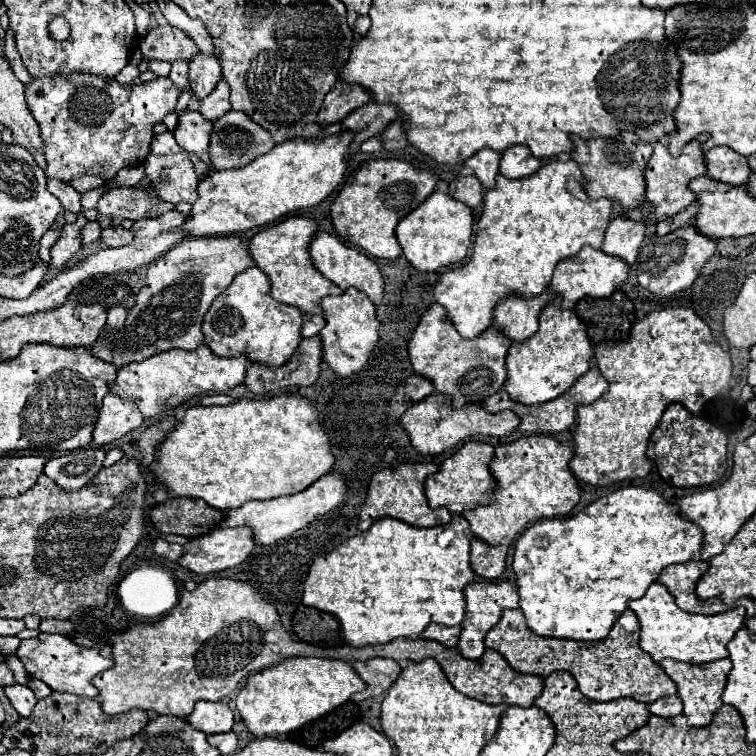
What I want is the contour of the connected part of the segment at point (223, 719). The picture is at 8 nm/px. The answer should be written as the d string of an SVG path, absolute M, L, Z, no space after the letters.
M198 701L194 705L194 711L188 717L188 723L194 725L194 729L200 729L200 731L204 731L208 735L226 733L226 731L232 731L234 713L222 701L218 701L218 703Z

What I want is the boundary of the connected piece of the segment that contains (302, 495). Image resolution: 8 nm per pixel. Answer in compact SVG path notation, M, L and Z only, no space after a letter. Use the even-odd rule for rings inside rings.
M328 473L314 481L306 491L300 491L296 495L276 497L268 501L246 501L238 509L230 509L224 513L224 519L218 523L218 527L250 527L252 539L256 545L270 545L280 539L290 537L294 531L306 527L312 523L318 515L324 515L332 509L336 509L346 497L346 479L336 473Z

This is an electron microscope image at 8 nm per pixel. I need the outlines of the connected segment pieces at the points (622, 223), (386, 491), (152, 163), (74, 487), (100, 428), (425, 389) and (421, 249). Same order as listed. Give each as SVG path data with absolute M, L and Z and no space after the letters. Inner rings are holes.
M614 217L606 229L600 251L604 251L606 255L620 257L632 265L644 241L644 231L646 231L644 223L624 219L624 217Z
M404 463L394 469L382 469L374 473L368 485L368 497L358 515L358 529L366 531L380 517L394 517L414 527L438 527L452 521L448 509L432 509L424 497L424 481L430 473L436 473L434 463Z
M188 153L178 155L148 155L144 161L148 187L154 189L154 195L160 201L178 205L182 201L194 203L196 201L196 185L198 177L194 173L194 165Z
M78 449L68 455L50 459L44 467L44 475L64 491L78 491L96 477L106 453L102 449Z
M108 393L102 401L98 421L94 425L92 443L96 447L114 443L116 439L124 437L128 431L140 427L142 421L144 419L132 401L126 401L114 393Z
M410 375L406 379L406 385L404 385L404 397L410 401L410 403L416 403L416 401L422 401L424 397L432 395L434 393L434 387L430 385L428 379L420 377L420 375Z
M434 191L398 223L396 239L412 267L416 267L418 271L440 271L442 267L460 263L466 257L472 243L472 223L474 217L468 205L450 199L446 193Z

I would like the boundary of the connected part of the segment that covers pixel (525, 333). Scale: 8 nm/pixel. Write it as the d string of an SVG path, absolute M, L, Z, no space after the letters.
M548 291L524 301L522 297L506 297L494 309L494 321L490 327L502 331L512 343L522 343L538 331L538 315L552 297L554 295Z

